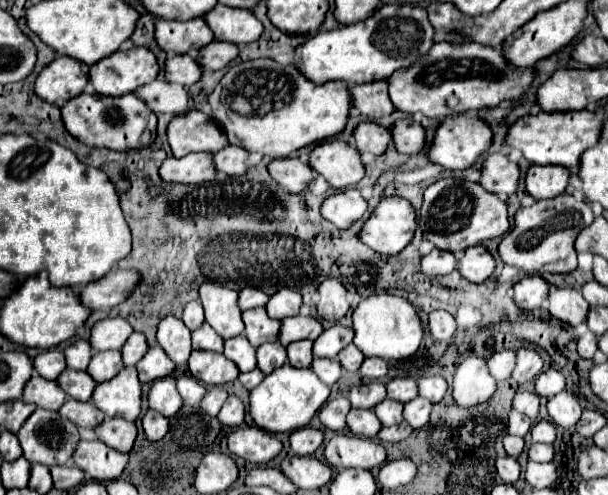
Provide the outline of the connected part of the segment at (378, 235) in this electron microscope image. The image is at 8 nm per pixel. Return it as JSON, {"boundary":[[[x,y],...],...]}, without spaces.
{"boundary":[[[399,196],[383,198],[359,230],[359,240],[379,254],[399,254],[413,238],[415,210]]]}

